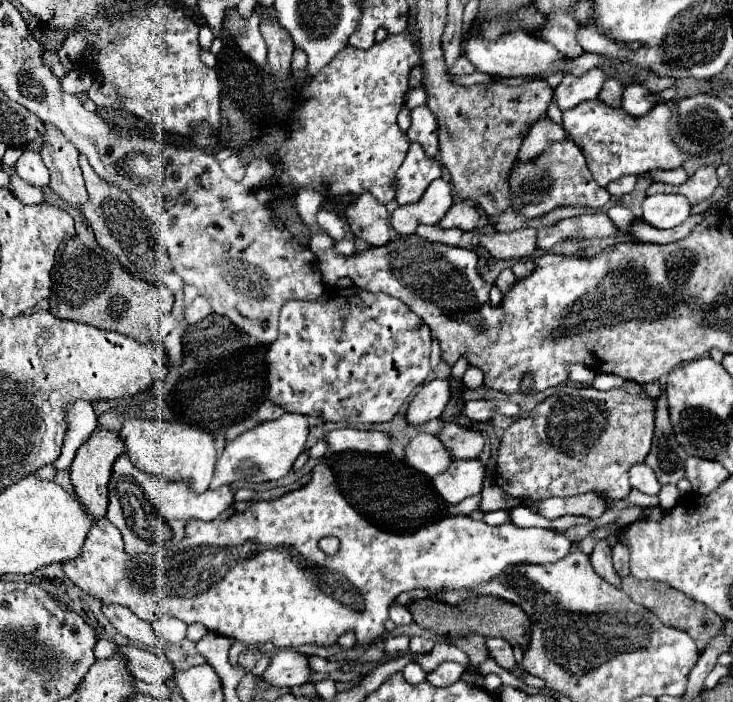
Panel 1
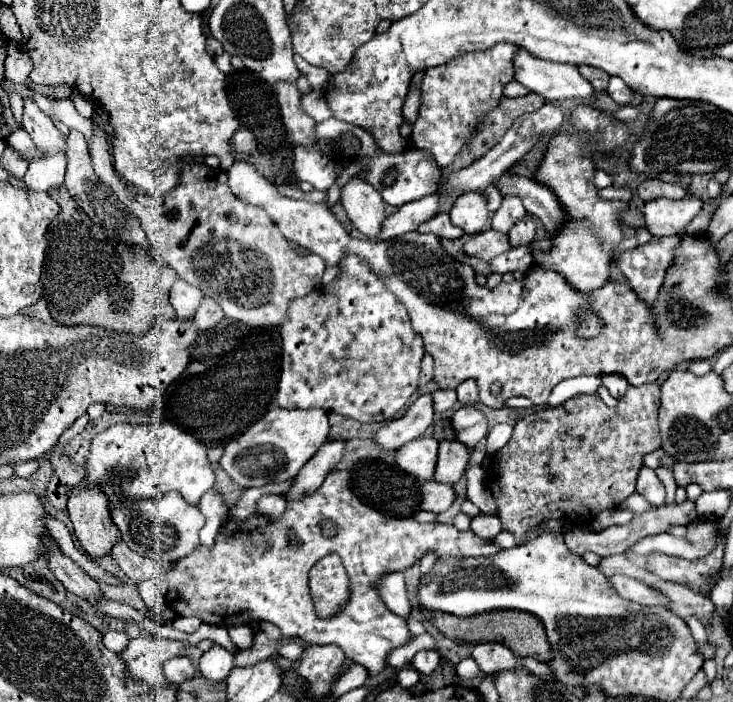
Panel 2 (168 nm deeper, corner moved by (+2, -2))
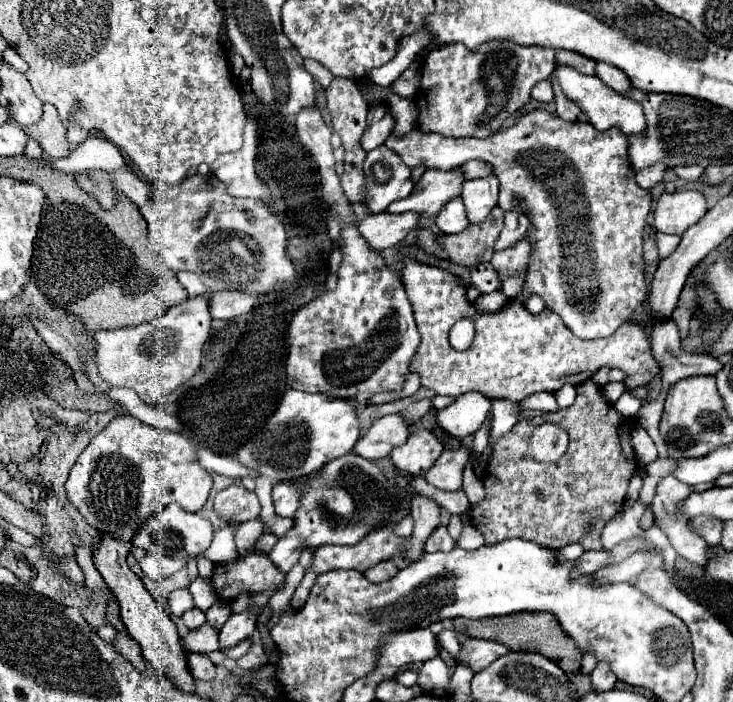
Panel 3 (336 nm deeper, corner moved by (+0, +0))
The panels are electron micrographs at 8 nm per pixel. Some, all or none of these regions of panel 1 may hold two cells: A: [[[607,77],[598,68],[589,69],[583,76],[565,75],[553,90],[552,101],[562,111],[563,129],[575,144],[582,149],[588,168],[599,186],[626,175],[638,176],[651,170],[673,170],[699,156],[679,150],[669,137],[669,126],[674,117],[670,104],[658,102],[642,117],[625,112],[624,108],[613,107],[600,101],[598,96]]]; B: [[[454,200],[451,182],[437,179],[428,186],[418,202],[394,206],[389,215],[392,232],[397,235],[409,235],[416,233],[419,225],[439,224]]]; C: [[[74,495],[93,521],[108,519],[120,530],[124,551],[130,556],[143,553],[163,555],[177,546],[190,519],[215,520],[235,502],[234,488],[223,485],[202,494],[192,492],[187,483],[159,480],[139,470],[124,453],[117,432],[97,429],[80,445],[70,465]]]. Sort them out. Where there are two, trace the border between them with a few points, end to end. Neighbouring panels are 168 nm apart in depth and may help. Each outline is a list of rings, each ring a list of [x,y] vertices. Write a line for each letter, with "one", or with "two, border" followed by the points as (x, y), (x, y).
A: two, border (597, 99), (581, 101), (562, 112)
B: one
C: two, border (123, 453), (115, 460), (111, 467), (107, 484), (108, 502), (105, 518)

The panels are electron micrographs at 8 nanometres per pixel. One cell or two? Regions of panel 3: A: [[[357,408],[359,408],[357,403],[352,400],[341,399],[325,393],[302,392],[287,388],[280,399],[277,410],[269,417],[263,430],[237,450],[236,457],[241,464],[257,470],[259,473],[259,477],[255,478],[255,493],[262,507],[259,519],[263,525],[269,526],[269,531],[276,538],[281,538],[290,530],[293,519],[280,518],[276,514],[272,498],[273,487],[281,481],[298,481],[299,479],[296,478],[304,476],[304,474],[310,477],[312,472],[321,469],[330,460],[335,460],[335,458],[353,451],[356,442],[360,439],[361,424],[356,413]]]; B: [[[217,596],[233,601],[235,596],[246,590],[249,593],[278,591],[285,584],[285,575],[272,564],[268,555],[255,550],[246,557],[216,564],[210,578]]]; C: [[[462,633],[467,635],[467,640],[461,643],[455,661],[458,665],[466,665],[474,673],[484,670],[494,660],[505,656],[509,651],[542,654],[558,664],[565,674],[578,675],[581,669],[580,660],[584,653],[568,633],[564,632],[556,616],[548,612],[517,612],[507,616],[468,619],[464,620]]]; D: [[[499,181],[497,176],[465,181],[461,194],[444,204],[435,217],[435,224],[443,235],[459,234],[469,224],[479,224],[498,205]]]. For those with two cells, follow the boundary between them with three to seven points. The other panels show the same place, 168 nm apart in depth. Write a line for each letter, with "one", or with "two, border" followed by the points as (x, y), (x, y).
A: one
B: one
C: two, border (467, 637), (499, 641), (509, 650)
D: two, border (460, 195), (466, 217), (470, 223)

